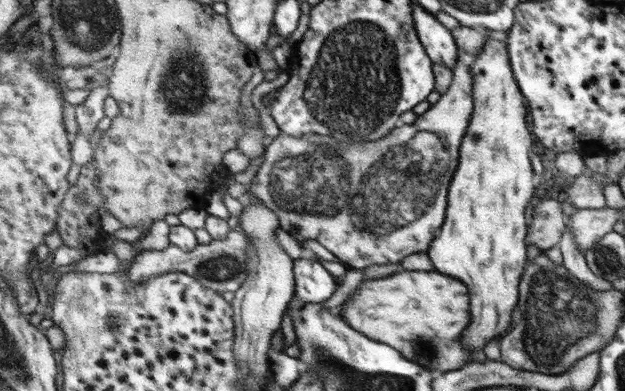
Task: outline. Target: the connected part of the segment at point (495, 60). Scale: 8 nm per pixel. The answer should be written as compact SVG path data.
M489 37L471 64L473 71L473 119L459 148L458 171L454 183L449 184L447 196L447 218L439 229L439 236L426 253L435 270L463 280L471 288L471 324L467 326L467 336L463 344L471 354L483 350L483 346L495 338L503 336L511 322L511 310L517 304L517 288L521 274L527 264L525 256L525 236L527 222L525 210L535 192L533 168L529 162L529 148L533 144L531 134L525 124L525 104L519 86L511 74L510 56L507 56L505 42Z

